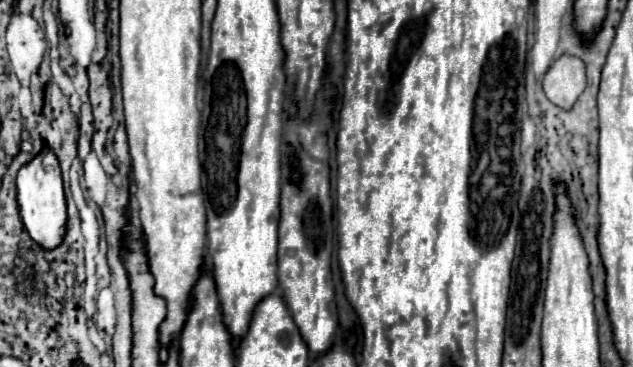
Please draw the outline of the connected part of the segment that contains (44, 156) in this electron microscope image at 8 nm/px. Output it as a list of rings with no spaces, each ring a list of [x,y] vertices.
[[[42,149],[42,153],[36,159],[32,159],[28,165],[20,169],[16,185],[18,185],[16,201],[24,229],[28,231],[32,241],[38,243],[42,249],[56,249],[64,239],[64,231],[68,223],[66,197],[62,189],[62,175],[56,155],[50,149]]]

